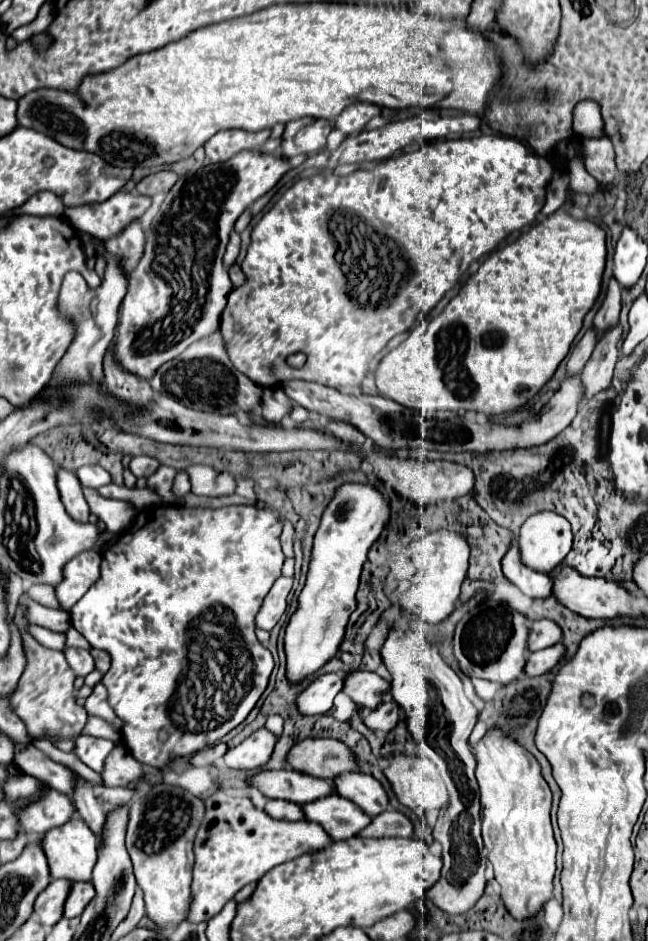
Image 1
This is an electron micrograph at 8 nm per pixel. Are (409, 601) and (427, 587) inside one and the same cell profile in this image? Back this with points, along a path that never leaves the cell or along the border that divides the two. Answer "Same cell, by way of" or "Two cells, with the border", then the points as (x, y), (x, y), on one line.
Same cell, by way of (418, 595)

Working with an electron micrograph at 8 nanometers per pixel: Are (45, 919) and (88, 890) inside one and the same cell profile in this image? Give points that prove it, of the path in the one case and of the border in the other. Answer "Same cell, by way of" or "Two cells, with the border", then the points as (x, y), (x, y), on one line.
Two cells, with the border (63, 918), (63, 902), (66, 901), (67, 892), (70, 890), (71, 882)

